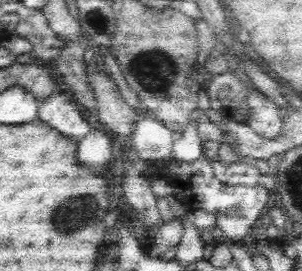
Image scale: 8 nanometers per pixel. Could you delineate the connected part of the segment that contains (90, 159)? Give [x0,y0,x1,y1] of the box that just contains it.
[78,129,114,172]

